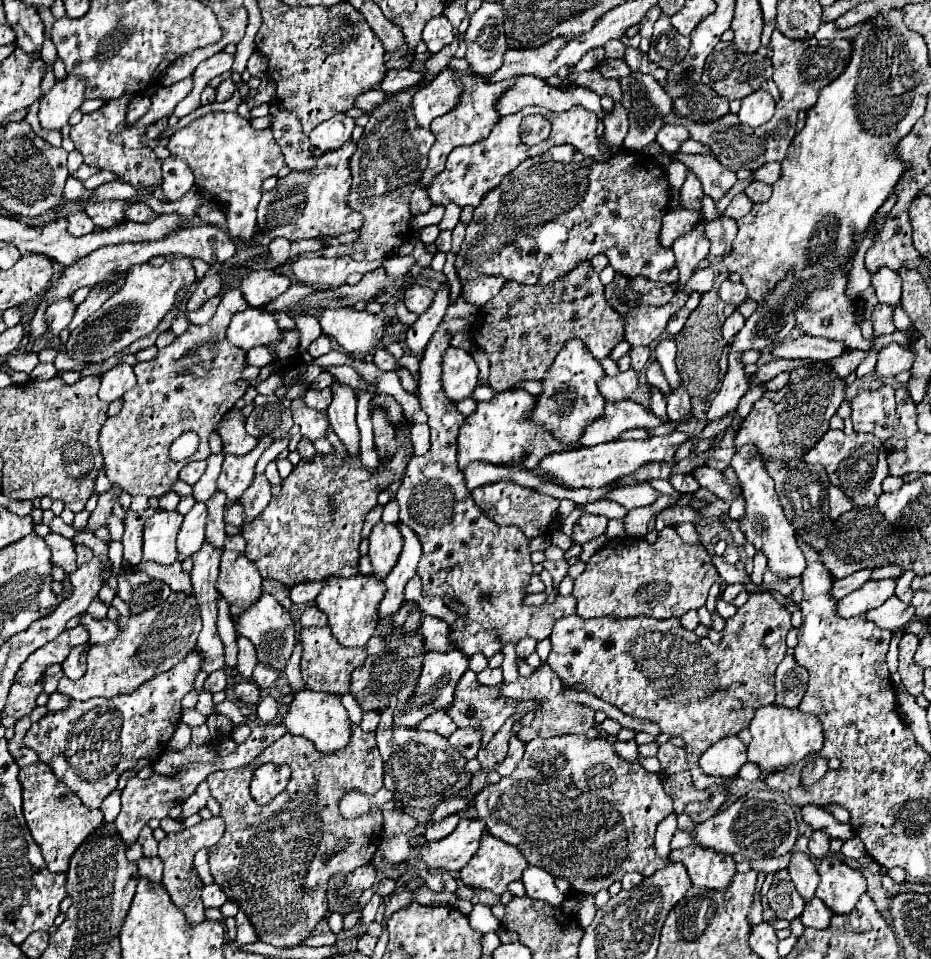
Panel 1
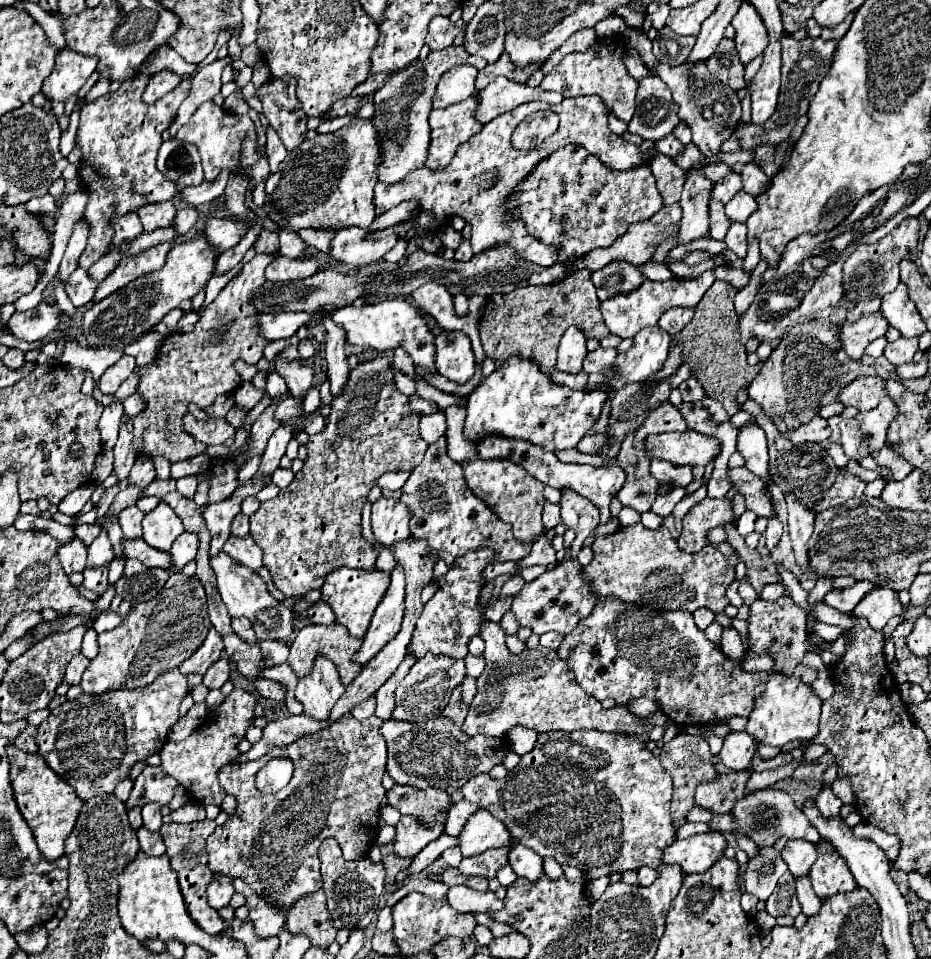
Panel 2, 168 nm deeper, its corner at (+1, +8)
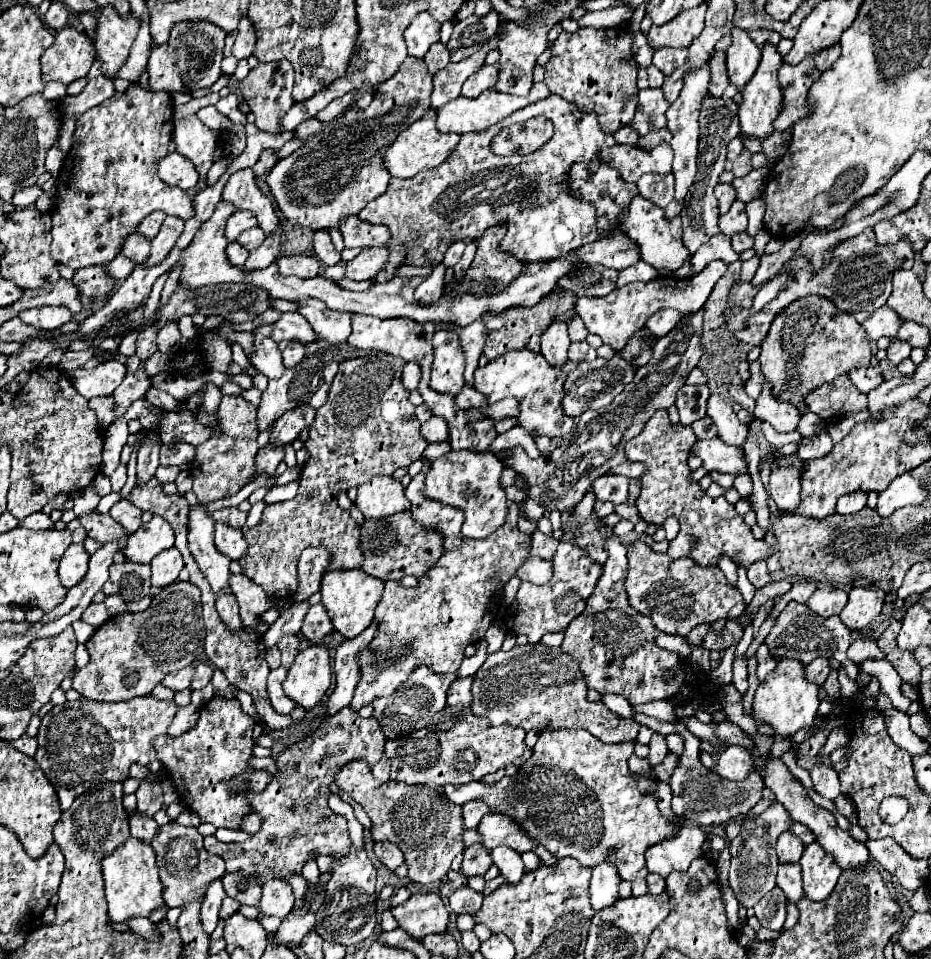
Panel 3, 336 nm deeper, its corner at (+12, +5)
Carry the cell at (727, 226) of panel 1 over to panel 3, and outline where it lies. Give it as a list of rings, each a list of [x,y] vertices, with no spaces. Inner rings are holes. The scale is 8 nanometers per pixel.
[[[742,232],[742,234],[736,234],[734,238],[730,238],[732,240],[732,248],[734,248],[734,252],[742,252],[742,250],[746,250],[746,248],[752,248],[752,244],[754,244],[754,240],[746,234],[746,232]]]

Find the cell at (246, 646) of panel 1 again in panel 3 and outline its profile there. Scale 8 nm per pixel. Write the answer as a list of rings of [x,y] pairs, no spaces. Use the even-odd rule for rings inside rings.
[[[232,592],[220,594],[220,598],[216,600],[216,610],[218,610],[222,622],[230,628],[230,632],[242,632],[244,630],[240,614],[238,614],[238,604],[236,604],[236,598]]]

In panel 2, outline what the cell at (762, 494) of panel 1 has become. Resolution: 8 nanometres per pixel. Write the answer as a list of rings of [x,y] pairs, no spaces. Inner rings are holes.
[[[745,423],[739,427],[739,437],[737,437],[737,451],[745,457],[747,469],[759,475],[761,479],[769,481],[767,477],[767,439],[765,431],[759,425]]]

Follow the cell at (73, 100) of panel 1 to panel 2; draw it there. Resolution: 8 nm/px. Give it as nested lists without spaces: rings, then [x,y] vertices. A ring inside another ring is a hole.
[[[69,47],[61,49],[55,57],[53,73],[43,83],[43,93],[53,101],[65,101],[85,85],[97,69],[97,61],[97,57],[81,55]]]

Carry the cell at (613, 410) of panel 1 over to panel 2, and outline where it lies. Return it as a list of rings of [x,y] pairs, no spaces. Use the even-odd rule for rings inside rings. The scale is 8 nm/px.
[[[511,357],[489,377],[485,377],[467,397],[465,437],[469,441],[477,441],[481,435],[497,433],[509,439],[529,439],[547,451],[577,447],[577,443],[597,421],[603,405],[587,405],[587,399],[591,399],[587,395],[581,397],[585,405],[569,405],[571,393],[573,391],[553,383],[553,379],[543,373],[537,363],[525,357]]]

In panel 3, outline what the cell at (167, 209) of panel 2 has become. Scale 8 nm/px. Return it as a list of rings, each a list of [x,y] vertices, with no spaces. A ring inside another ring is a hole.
[[[158,210],[158,212],[154,212],[154,214],[148,214],[148,216],[140,222],[138,232],[140,232],[142,236],[146,236],[148,240],[152,240],[152,238],[158,234],[160,224],[162,224],[162,220],[164,220],[164,218],[166,218],[166,214],[162,214],[160,210]]]

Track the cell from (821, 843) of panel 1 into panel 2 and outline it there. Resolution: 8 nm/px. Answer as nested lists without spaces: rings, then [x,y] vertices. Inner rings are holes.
[[[823,785],[821,789],[819,789],[819,793],[817,793],[817,807],[819,807],[819,811],[825,815],[825,817],[833,817],[833,815],[837,815],[839,813],[839,809],[841,809],[841,799],[833,793],[833,789],[831,789],[831,785]]]

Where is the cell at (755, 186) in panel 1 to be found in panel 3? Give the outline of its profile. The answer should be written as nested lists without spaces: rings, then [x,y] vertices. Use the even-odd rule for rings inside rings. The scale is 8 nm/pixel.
[[[744,150],[738,158],[736,158],[736,162],[734,162],[734,168],[732,168],[732,174],[736,176],[736,178],[740,178],[740,176],[746,176],[750,170],[752,170],[752,166],[750,166],[750,152],[748,150]]]

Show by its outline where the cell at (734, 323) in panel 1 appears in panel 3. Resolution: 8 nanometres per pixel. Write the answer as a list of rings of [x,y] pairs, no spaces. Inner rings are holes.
[[[796,234],[796,236],[788,238],[786,244],[778,252],[764,254],[760,258],[760,266],[752,278],[752,286],[762,286],[764,282],[768,282],[782,268],[782,264],[794,254],[794,250],[800,246],[800,240],[802,240],[802,234]]]

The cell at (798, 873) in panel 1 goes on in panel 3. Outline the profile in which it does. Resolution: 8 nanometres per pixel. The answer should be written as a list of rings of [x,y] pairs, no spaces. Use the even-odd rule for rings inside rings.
[[[782,832],[776,842],[776,854],[780,864],[796,864],[804,854],[804,844],[798,836],[790,832]]]

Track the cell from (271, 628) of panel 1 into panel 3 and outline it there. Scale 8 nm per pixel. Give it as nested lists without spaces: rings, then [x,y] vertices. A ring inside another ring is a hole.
[[[198,506],[190,510],[190,532],[188,532],[188,548],[198,562],[200,572],[210,582],[214,592],[230,590],[230,558],[220,554],[212,540],[214,522],[212,518]]]

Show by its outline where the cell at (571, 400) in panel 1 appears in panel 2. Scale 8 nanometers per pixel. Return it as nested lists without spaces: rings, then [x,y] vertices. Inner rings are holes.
[[[569,327],[559,343],[557,369],[565,373],[581,373],[585,355],[587,355],[587,347],[585,347],[583,331],[579,327]]]

